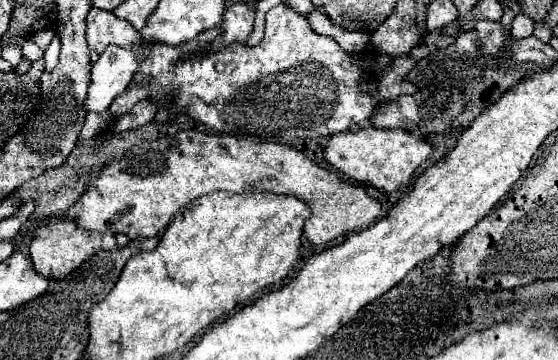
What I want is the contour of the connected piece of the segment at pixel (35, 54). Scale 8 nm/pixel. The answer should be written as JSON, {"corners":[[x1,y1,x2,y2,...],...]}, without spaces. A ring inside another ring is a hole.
{"corners":[[27,40,24,46,21,48,22,56,30,59,30,61,35,61,43,58,44,52,34,44,32,40]]}

